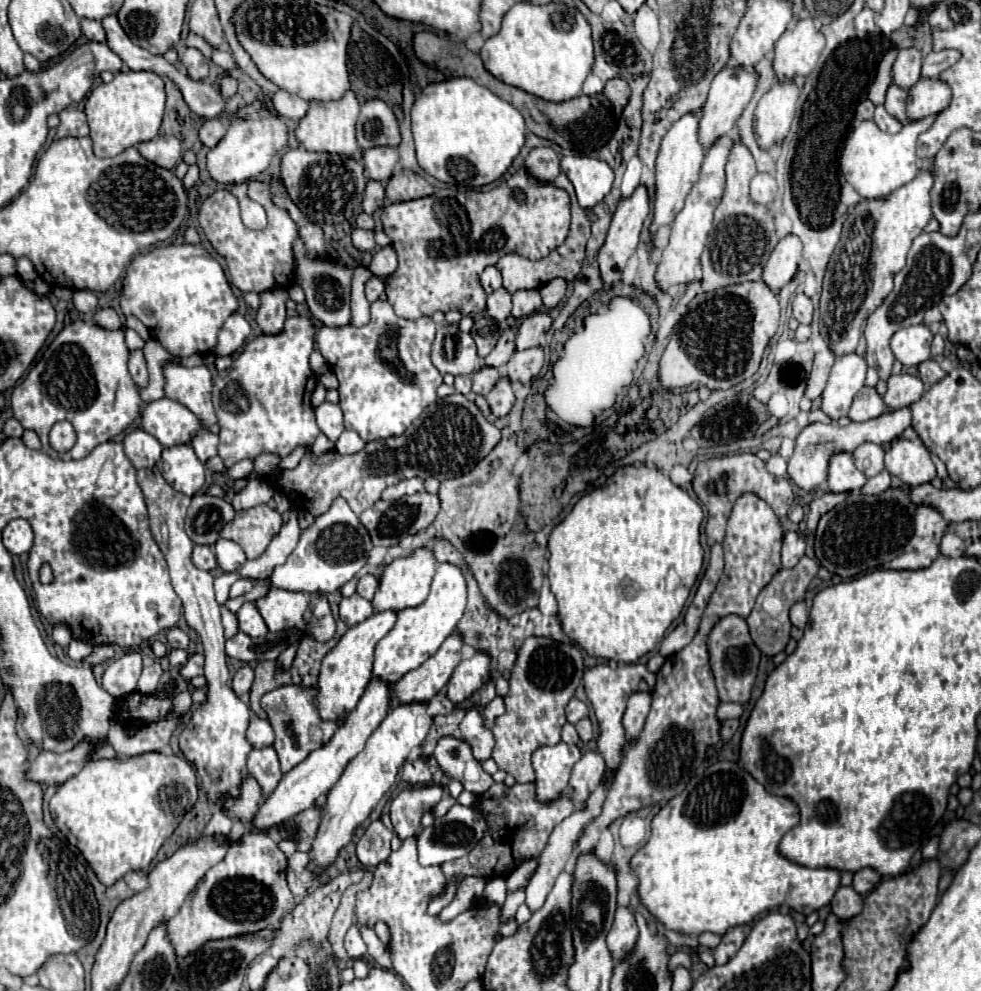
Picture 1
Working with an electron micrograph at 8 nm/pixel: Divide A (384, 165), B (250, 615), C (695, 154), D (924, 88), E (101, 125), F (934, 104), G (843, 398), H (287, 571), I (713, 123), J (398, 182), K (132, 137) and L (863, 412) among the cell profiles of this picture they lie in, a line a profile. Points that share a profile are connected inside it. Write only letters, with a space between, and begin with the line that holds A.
A
B
C
D F
E K
G
H
I
J
L

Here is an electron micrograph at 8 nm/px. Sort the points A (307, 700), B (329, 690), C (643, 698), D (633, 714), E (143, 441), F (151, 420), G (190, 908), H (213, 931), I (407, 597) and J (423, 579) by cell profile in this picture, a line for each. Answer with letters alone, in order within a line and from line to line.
A
B
C D
E
F
G H
I J

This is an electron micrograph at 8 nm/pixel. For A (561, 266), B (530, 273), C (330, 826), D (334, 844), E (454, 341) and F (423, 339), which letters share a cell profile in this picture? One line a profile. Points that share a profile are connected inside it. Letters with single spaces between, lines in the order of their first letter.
A B
C D
E
F

